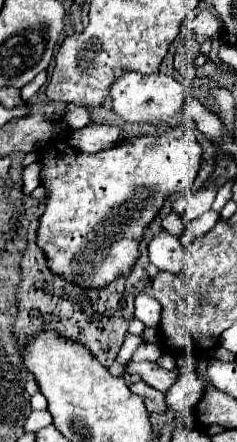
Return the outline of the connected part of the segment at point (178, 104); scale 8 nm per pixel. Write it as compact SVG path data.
M124 73L112 87L110 87L110 99L112 109L126 121L126 123L150 123L158 127L160 123L170 125L172 119L184 111L186 99L190 95L190 89L182 85L180 81L168 77L168 75L140 75L140 73Z

